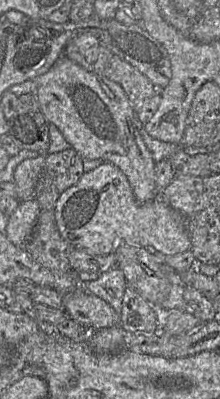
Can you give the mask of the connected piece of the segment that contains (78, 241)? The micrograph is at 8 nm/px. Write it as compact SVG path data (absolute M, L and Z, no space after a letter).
M103 162L66 189L53 208L57 229L73 248L91 255L106 255L121 244L144 247L153 253L172 256L190 249L191 240L183 215L159 196L140 203L126 175L115 165Z

